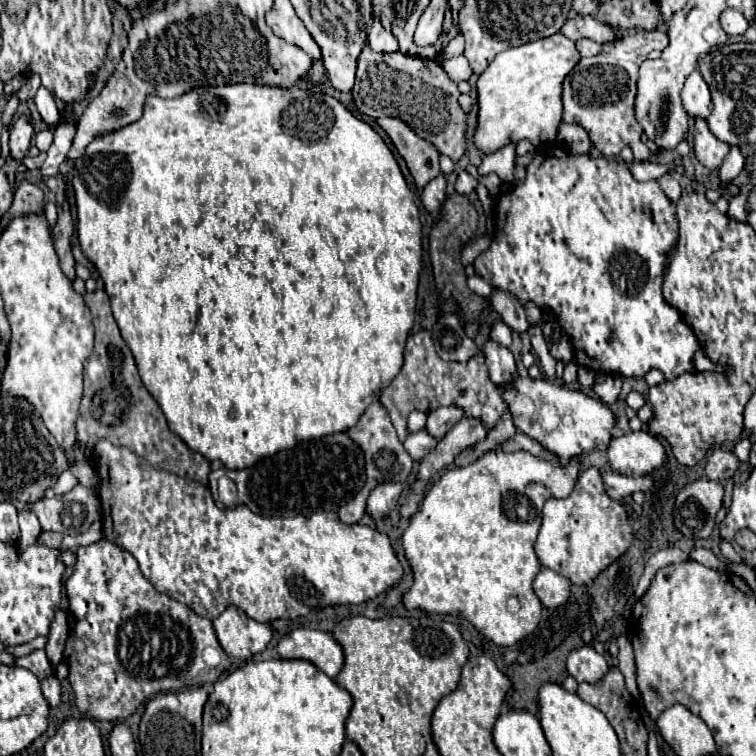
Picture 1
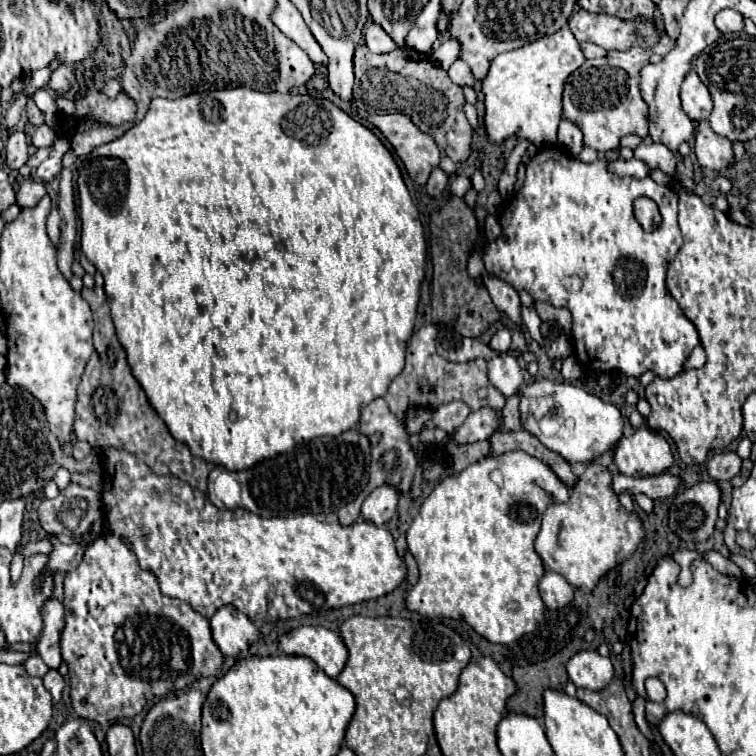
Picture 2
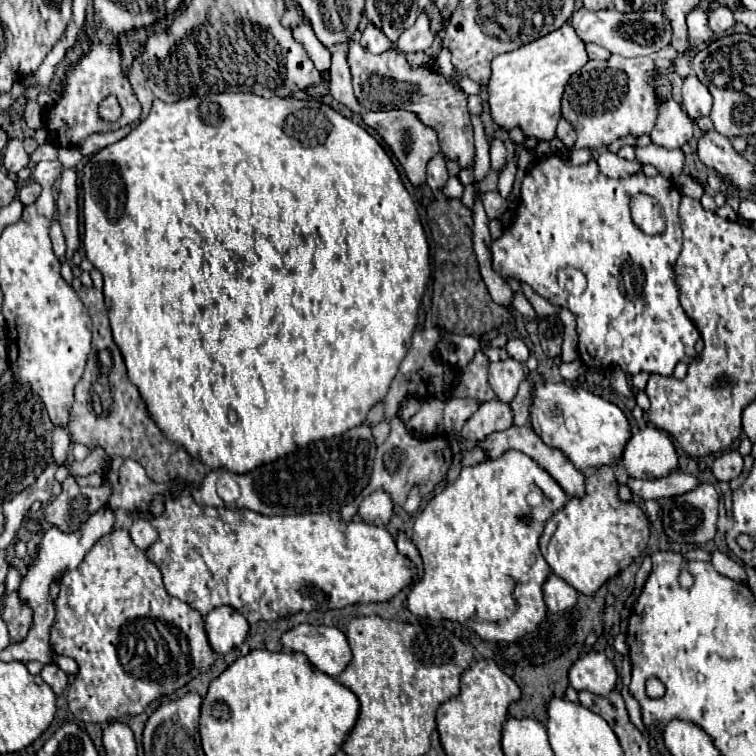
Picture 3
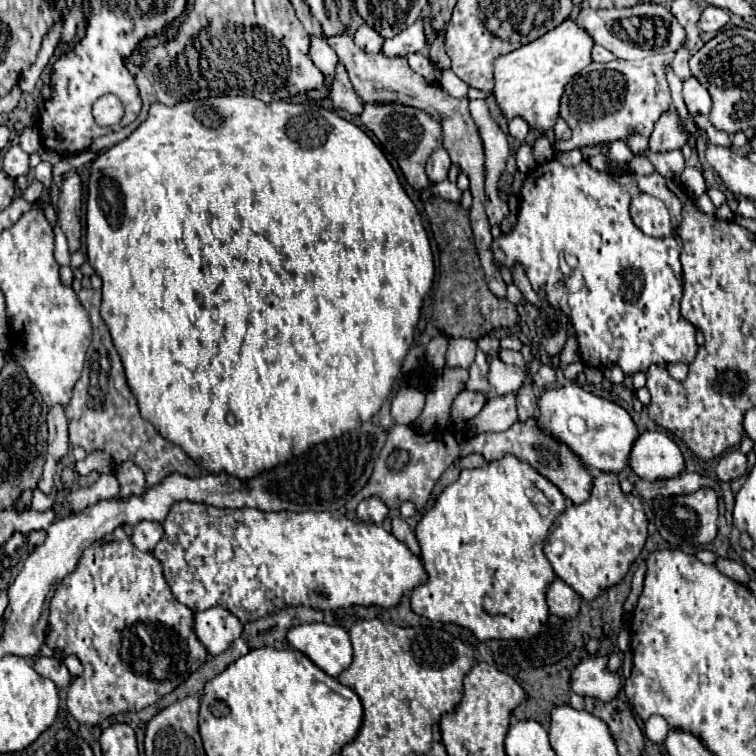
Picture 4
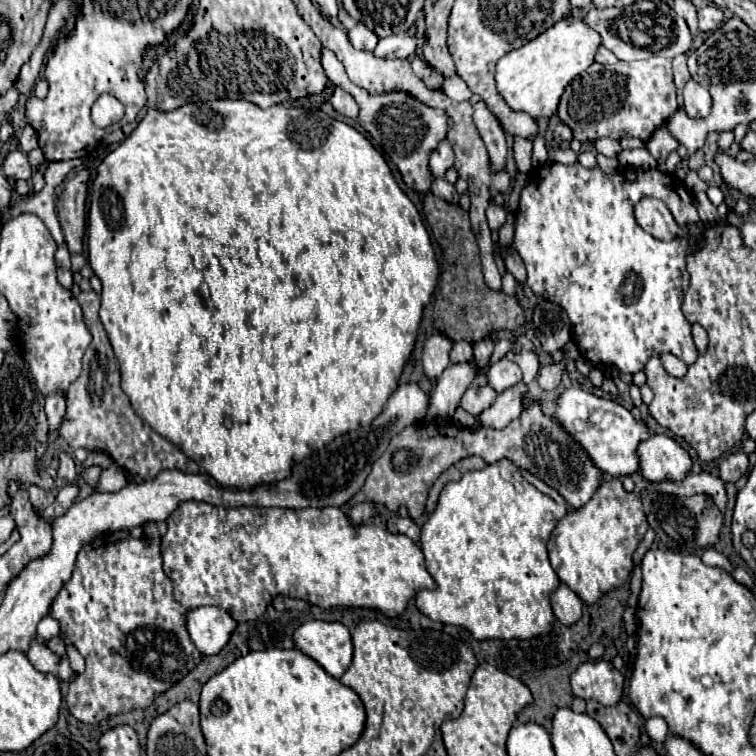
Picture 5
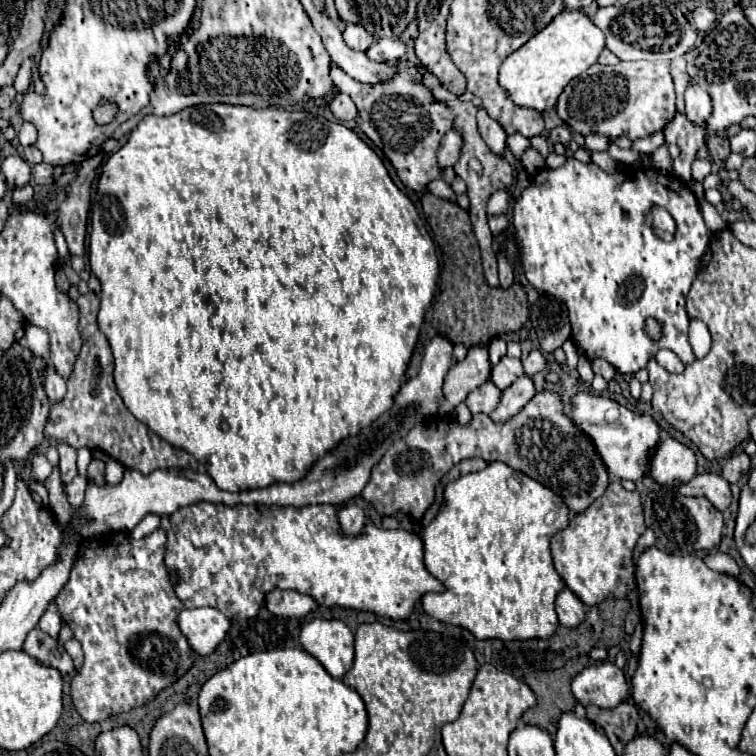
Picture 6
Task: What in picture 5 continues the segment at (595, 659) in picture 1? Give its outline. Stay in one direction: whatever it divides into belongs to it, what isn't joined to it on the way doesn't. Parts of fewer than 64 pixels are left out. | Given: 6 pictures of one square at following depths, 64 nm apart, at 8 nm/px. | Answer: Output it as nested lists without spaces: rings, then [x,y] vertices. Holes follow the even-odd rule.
[[[598,658],[588,660],[570,678],[574,696],[584,700],[598,700],[604,706],[612,706],[620,700],[624,690],[622,674],[612,666],[612,662]]]

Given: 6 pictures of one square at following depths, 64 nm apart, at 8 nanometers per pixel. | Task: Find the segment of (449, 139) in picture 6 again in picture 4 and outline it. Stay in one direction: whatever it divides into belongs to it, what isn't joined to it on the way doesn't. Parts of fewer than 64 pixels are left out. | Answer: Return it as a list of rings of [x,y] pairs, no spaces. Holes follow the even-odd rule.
[[[438,148],[436,152],[432,152],[432,156],[428,158],[426,164],[426,176],[432,184],[444,182],[448,178],[448,168],[450,168],[450,156],[448,152],[444,152],[444,148]]]

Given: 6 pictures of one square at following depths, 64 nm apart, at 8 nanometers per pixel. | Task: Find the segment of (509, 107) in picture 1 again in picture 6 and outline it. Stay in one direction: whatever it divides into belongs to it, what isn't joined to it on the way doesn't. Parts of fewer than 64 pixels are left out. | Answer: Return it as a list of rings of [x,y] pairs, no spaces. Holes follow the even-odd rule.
[[[564,10],[548,28],[540,30],[522,48],[508,54],[500,66],[498,84],[508,92],[516,106],[546,112],[556,106],[564,86],[596,64],[604,48],[604,34],[592,24],[592,20],[578,10]]]

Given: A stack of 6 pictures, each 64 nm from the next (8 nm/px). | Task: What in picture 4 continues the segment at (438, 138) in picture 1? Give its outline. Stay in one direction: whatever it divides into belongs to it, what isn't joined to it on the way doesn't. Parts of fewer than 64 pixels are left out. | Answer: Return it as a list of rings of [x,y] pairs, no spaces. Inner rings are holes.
[[[348,34],[342,36],[332,36],[326,38],[328,44],[332,44],[334,52],[338,54],[340,62],[346,66],[350,82],[356,90],[356,94],[362,98],[362,102],[366,104],[404,104],[404,106],[412,106],[418,110],[428,112],[434,120],[438,120],[442,124],[442,144],[446,148],[446,152],[450,154],[450,160],[470,178],[470,192],[472,192],[472,208],[470,208],[470,224],[472,224],[472,232],[474,232],[474,244],[482,262],[482,270],[486,276],[486,282],[490,286],[490,292],[496,298],[506,298],[506,282],[502,280],[494,260],[492,260],[492,234],[490,234],[490,224],[484,212],[484,150],[482,150],[482,140],[478,136],[478,128],[468,112],[468,98],[452,98],[440,84],[432,84],[426,82],[424,76],[416,74],[406,58],[396,56],[396,58],[388,58],[386,54],[368,54],[362,48],[358,48],[354,44],[354,40]]]

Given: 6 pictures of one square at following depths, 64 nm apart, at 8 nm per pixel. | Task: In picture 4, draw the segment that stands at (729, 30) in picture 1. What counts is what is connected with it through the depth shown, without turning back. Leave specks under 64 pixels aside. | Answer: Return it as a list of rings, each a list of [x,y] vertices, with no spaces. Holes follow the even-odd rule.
[[[708,6],[700,16],[702,32],[722,32],[728,22],[730,22],[730,12],[716,6]]]

